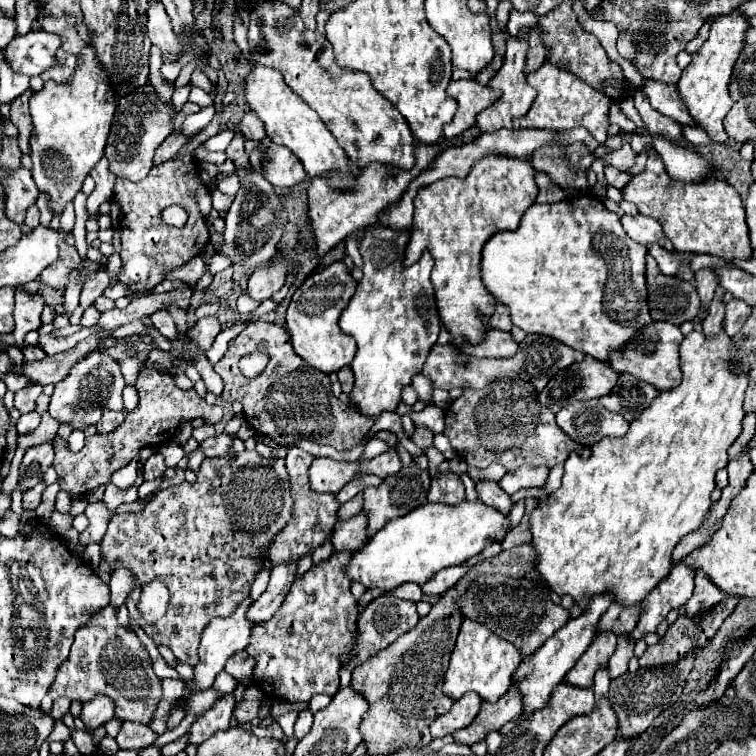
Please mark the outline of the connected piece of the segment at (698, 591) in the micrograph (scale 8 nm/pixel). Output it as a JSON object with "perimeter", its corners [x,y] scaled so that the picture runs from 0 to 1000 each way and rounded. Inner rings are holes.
{"perimeter":[[[922,755],[919,782],[906,800],[909,813],[925,813],[925,808],[935,808],[935,803],[948,800],[956,792],[956,787],[959,784],[946,771],[940,771],[940,766],[930,755]]]}

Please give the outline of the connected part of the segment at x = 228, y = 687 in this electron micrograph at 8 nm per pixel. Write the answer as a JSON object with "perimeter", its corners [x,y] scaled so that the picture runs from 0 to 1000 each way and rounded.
{"perimeter":[[[292,888],[292,890],[287,893],[284,903],[282,903],[282,909],[284,909],[290,917],[308,917],[311,906],[313,906],[311,896],[306,896],[300,888]]]}

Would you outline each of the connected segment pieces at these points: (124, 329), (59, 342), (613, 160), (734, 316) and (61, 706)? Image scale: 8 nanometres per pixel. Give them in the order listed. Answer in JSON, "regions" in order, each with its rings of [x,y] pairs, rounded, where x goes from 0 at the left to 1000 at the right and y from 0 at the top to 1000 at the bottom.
{"regions":[[[[176,425],[176,427],[168,427],[168,430],[160,430],[149,438],[149,446],[171,446],[171,443],[192,443],[192,433],[187,425]]],[[[124,430],[118,434],[110,434],[104,439],[83,447],[75,447],[69,443],[53,443],[49,456],[53,458],[62,470],[70,471],[95,462],[107,450],[132,438],[134,435],[128,430]]],[[[821,173],[821,194],[816,200],[800,202],[800,210],[803,210],[803,218],[816,221],[819,226],[829,226],[829,224],[835,224],[840,218],[843,202],[835,197],[832,176],[829,173]]],[[[970,396],[962,401],[962,414],[956,422],[956,433],[962,435],[962,443],[975,443],[983,433],[983,427],[991,422],[993,417],[993,406],[978,396]]],[[[86,922],[75,925],[70,931],[71,937],[69,940],[71,954],[75,954],[77,951],[83,951],[87,942],[91,940],[93,933],[94,927]]]]}

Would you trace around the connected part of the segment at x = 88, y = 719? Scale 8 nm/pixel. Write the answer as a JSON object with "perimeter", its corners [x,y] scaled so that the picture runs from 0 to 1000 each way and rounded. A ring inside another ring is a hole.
{"perimeter":[[[128,919],[120,927],[110,930],[110,940],[107,940],[107,951],[120,962],[128,964],[131,959],[142,956],[147,948],[152,946],[152,930],[139,922],[139,919]]]}

